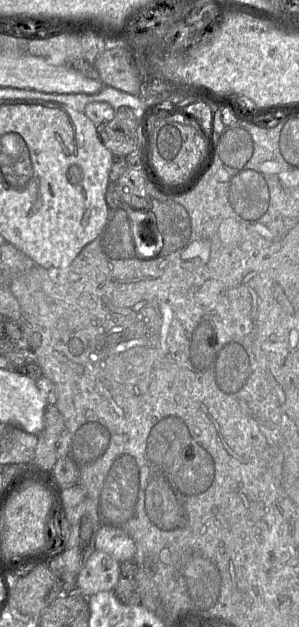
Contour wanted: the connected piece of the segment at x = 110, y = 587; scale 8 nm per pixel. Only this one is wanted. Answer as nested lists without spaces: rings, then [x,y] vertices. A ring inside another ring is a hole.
[[[95,550],[77,575],[76,590],[86,597],[101,591],[113,591],[119,577],[119,562]]]

